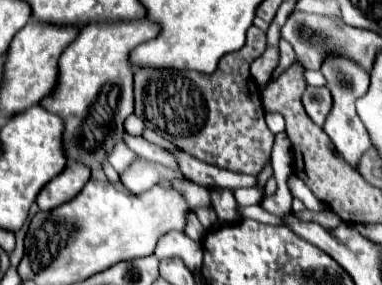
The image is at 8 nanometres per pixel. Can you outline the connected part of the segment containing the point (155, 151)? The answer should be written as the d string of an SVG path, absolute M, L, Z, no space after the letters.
M125 133L125 135L123 135L123 141L125 141L125 145L127 145L129 149L133 149L137 155L141 155L141 157L145 157L145 159L149 159L149 161L157 161L157 163L161 163L161 165L167 165L167 167L177 169L177 163L175 163L175 159L173 159L173 155L169 155L165 149L161 149L161 147L149 143L149 141L145 141L143 137L133 137L133 135Z

